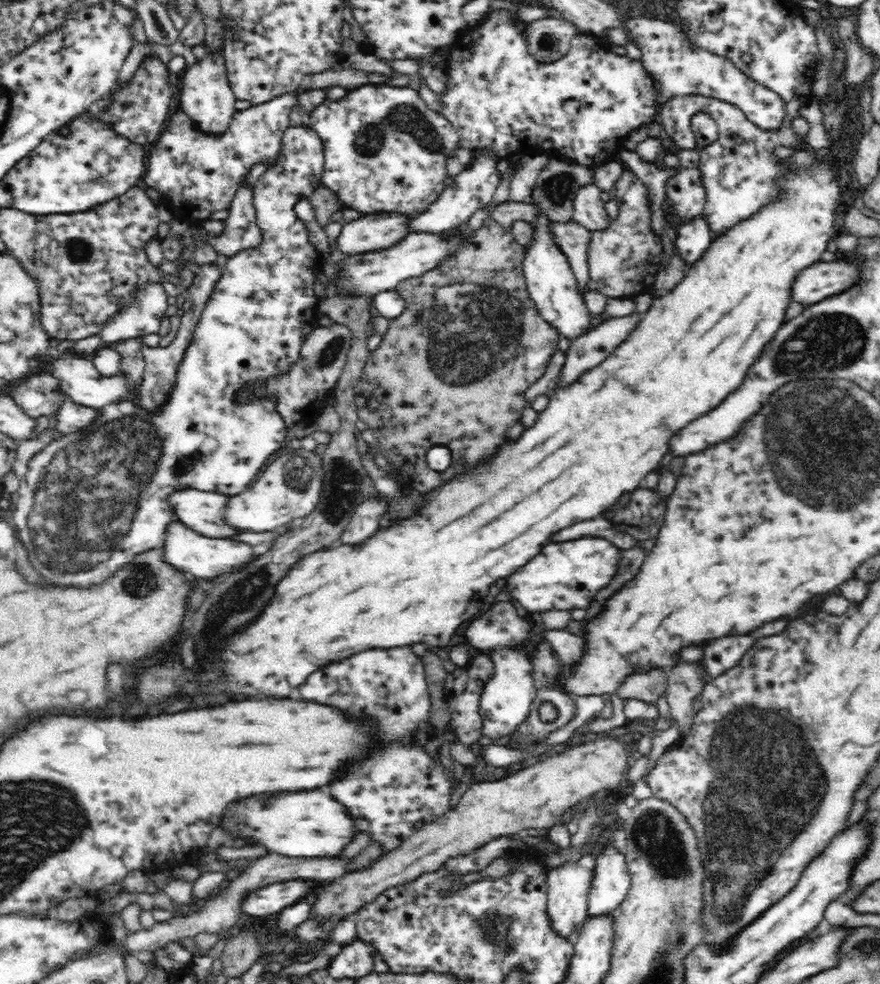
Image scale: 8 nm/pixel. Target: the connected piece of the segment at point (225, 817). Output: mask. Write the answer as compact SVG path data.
M320 788L318 790L294 790L294 792L270 792L270 794L266 794L266 792L262 792L262 794L254 794L254 796L246 796L246 798L240 798L240 800L234 800L234 802L230 802L228 804L228 808L222 812L222 816L220 816L220 830L224 832L224 834L228 834L228 836L232 836L232 838L236 838L238 842L240 842L240 846L260 846L260 848L264 848L264 850L270 850L269 853L280 854L286 857L335 857L337 854L340 854L340 851L350 840L352 836L354 836L353 832L351 832L351 822L350 819L346 817L346 815L342 814L342 810L338 810L338 804L326 794L326 792L322 792Z

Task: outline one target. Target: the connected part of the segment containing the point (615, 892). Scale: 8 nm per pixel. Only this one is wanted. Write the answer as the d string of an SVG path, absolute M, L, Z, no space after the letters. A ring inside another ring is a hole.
M612 845L606 846L598 856L596 879L588 896L587 920L612 916L628 896L630 880L625 855L616 852Z

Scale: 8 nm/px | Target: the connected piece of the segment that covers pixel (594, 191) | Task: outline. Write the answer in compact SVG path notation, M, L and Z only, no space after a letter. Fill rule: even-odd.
M588 185L582 186L582 188L576 192L576 196L574 197L572 218L591 232L606 230L612 223L610 214L608 214L608 210L606 210L606 206L604 205L604 200L600 197L600 193L601 190L598 189L596 185Z

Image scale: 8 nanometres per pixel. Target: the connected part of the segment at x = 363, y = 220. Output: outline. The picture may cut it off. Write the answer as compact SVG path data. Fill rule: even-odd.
M396 213L361 214L342 224L333 245L347 255L391 245L406 236L403 222L407 218Z

